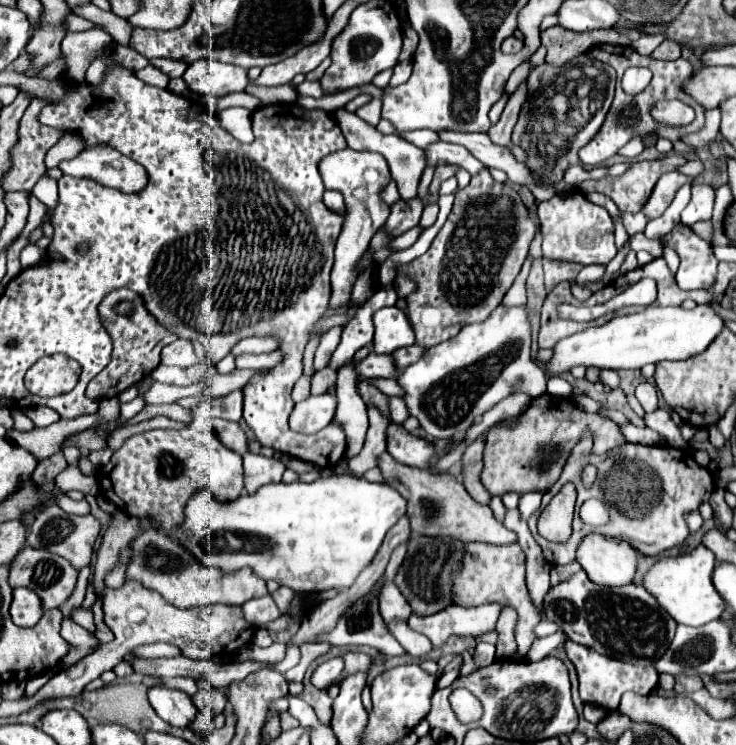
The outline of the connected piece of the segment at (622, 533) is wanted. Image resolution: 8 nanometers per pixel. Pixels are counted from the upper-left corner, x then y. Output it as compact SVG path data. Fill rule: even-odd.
M585 433L581 437L581 441L575 445L573 453L569 455L569 461L567 461L557 485L553 485L553 489L549 489L549 493L543 495L543 505L529 519L529 529L535 537L535 541L539 543L545 561L549 561L549 565L569 565L569 563L573 563L579 543L589 533L603 533L603 535L611 535L611 537L621 537L621 539L629 541L629 545L633 545L641 555L653 555L655 557L655 555L661 555L667 549L679 547L687 539L689 527L687 527L685 515L699 511L699 505L709 501L713 489L715 489L713 475L705 467L699 467L695 463L695 459L691 457L691 453L687 453L683 449L669 447L669 445L633 445L633 443L629 443L629 445L623 445L621 449L615 449L613 453L599 457L599 455L591 453L591 435ZM589 463L597 465L599 479L597 479L597 483L591 491L585 491L581 487L579 475L581 475L581 469ZM565 483L573 483L577 487L573 535L567 543L561 543L561 545L559 543L547 543L537 533L537 519L539 519L541 511L547 507L547 503L553 499L553 495L559 493L559 489ZM589 497L601 497L611 507L611 523L605 525L603 529L587 527L579 519L579 507Z

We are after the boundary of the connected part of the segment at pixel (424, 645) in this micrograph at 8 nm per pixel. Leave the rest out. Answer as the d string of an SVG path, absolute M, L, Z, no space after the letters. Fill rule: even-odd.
M393 623L389 625L389 629L397 637L397 641L401 641L409 655L425 657L431 651L431 641L421 633L413 633L413 629L407 627L407 623Z

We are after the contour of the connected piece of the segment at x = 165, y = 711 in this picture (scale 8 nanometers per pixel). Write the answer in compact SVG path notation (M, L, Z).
M151 687L149 703L157 711L157 715L173 727L189 727L197 715L197 707L189 695L167 687Z

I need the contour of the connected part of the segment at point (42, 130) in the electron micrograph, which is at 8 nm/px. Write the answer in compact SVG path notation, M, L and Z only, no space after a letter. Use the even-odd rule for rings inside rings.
M33 99L31 105L27 107L25 115L21 117L19 121L19 129L17 129L17 143L13 145L13 149L9 151L11 155L11 167L9 171L5 171L3 179L1 179L1 187L3 189L28 189L32 190L33 185L37 183L37 179L41 177L41 173L47 171L45 167L45 153L61 139L63 131L61 129L55 129L55 127L45 127L41 123L37 123L37 115L39 111L45 107L45 101L41 99Z

